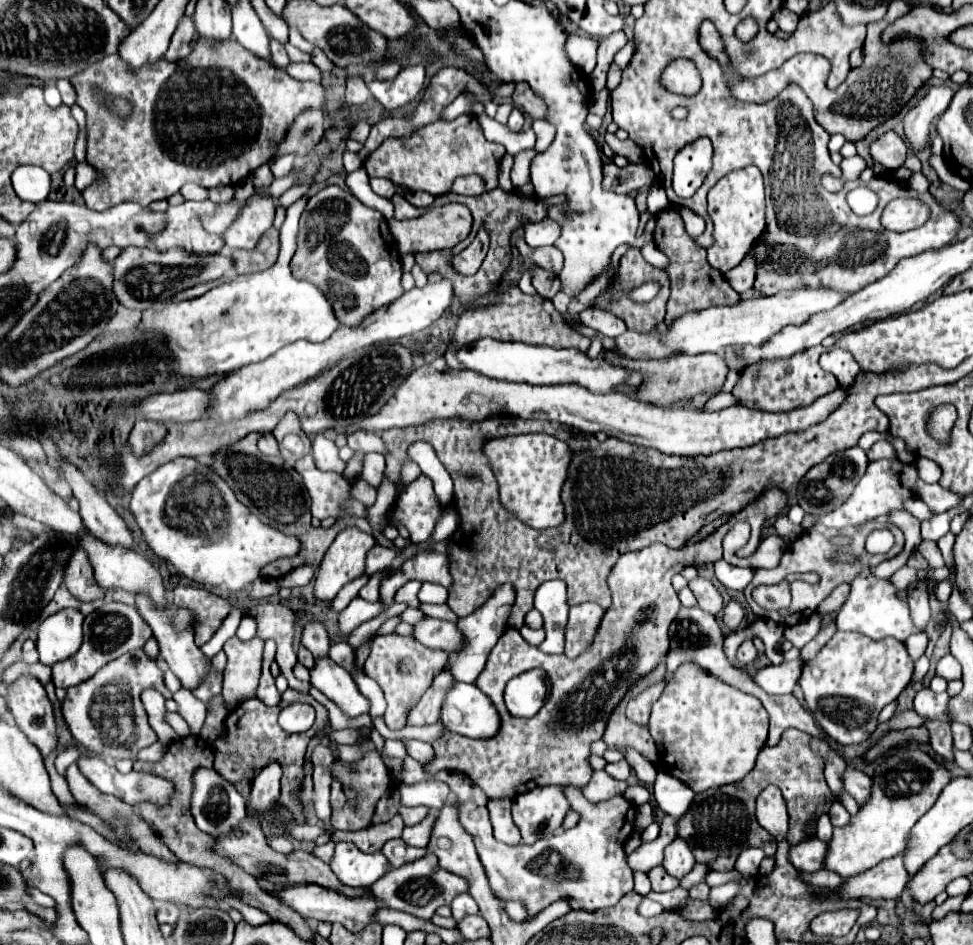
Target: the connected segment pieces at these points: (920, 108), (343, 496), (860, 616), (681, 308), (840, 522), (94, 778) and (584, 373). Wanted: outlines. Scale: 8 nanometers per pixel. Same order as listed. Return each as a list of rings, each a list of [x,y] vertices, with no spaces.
[[[948,83],[930,85],[926,95],[908,111],[908,115],[904,117],[904,133],[916,149],[926,145],[930,123],[948,109],[952,97],[954,97],[952,85]]]
[[[306,455],[294,463],[294,469],[302,475],[302,481],[312,499],[312,517],[326,519],[338,515],[338,505],[346,501],[350,513],[360,515],[364,509],[362,503],[350,499],[350,481],[346,481],[336,471],[320,471],[314,463],[312,455]]]
[[[868,565],[862,567],[862,571],[856,575],[856,579],[850,583],[850,587],[852,587],[850,597],[838,611],[838,619],[836,619],[838,631],[858,631],[872,639],[894,637],[898,641],[906,641],[910,635],[924,631],[914,625],[908,603],[898,595],[900,591],[890,583],[890,579],[880,579],[880,577],[872,575]]]
[[[666,209],[658,215],[658,223],[654,229],[654,243],[670,259],[670,267],[666,271],[670,275],[672,295],[667,303],[666,319],[664,319],[666,325],[672,325],[672,321],[676,321],[678,317],[690,311],[702,311],[702,309],[716,307],[716,305],[740,303],[740,295],[726,283],[724,275],[710,267],[706,249],[700,249],[694,245],[692,237],[686,233],[682,217],[676,211]]]
[[[898,459],[870,461],[854,493],[832,513],[820,515],[818,523],[824,527],[836,527],[836,529],[842,529],[846,525],[862,525],[876,519],[878,515],[888,515],[892,511],[904,509],[904,503],[914,497],[918,497],[918,469],[914,465],[906,465]]]
[[[80,757],[80,771],[102,793],[110,793],[128,805],[150,801],[154,805],[168,805],[174,793],[174,783],[152,773],[120,773],[102,759]]]
[[[480,339],[476,345],[468,349],[460,349],[458,353],[460,361],[476,373],[496,377],[496,379],[508,379],[508,381],[522,381],[532,385],[558,385],[558,383],[578,383],[594,393],[610,393],[620,383],[640,385],[642,375],[628,373],[626,369],[608,365],[602,357],[588,359],[578,349],[554,349],[544,345],[528,345],[528,343],[504,343],[496,339]]]

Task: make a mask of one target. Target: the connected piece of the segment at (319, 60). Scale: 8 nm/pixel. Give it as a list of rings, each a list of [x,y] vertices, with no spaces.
[[[314,49],[314,51],[310,53],[310,61],[312,61],[320,71],[330,71],[330,69],[334,69],[332,63],[324,57],[324,53],[322,53],[320,49]]]

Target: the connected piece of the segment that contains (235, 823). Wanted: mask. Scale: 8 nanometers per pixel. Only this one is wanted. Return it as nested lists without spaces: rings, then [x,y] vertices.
[[[198,769],[194,777],[194,795],[192,795],[192,815],[200,831],[212,835],[212,837],[222,837],[240,827],[240,823],[246,817],[244,809],[244,799],[242,795],[234,789],[232,783],[228,783],[224,777],[220,777],[214,769]]]

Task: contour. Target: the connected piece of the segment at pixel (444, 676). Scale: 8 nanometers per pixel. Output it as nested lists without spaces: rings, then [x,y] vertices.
[[[442,671],[434,679],[430,689],[422,695],[418,705],[410,711],[406,725],[434,725],[434,723],[438,723],[440,705],[444,701],[444,693],[448,693],[448,685],[452,685],[452,677],[448,677],[448,673]]]

